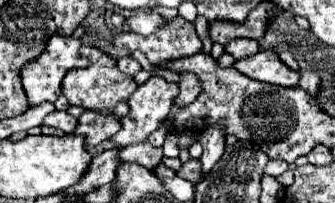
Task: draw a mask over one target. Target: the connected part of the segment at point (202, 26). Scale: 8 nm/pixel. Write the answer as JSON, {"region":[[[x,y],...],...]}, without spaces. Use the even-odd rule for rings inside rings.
{"region":[[[197,17],[195,27],[197,27],[197,35],[199,35],[199,37],[203,39],[203,43],[205,43],[203,51],[209,53],[209,51],[211,51],[211,39],[209,39],[209,35],[207,35],[207,31],[209,31],[209,23],[207,23],[203,17]]]}

